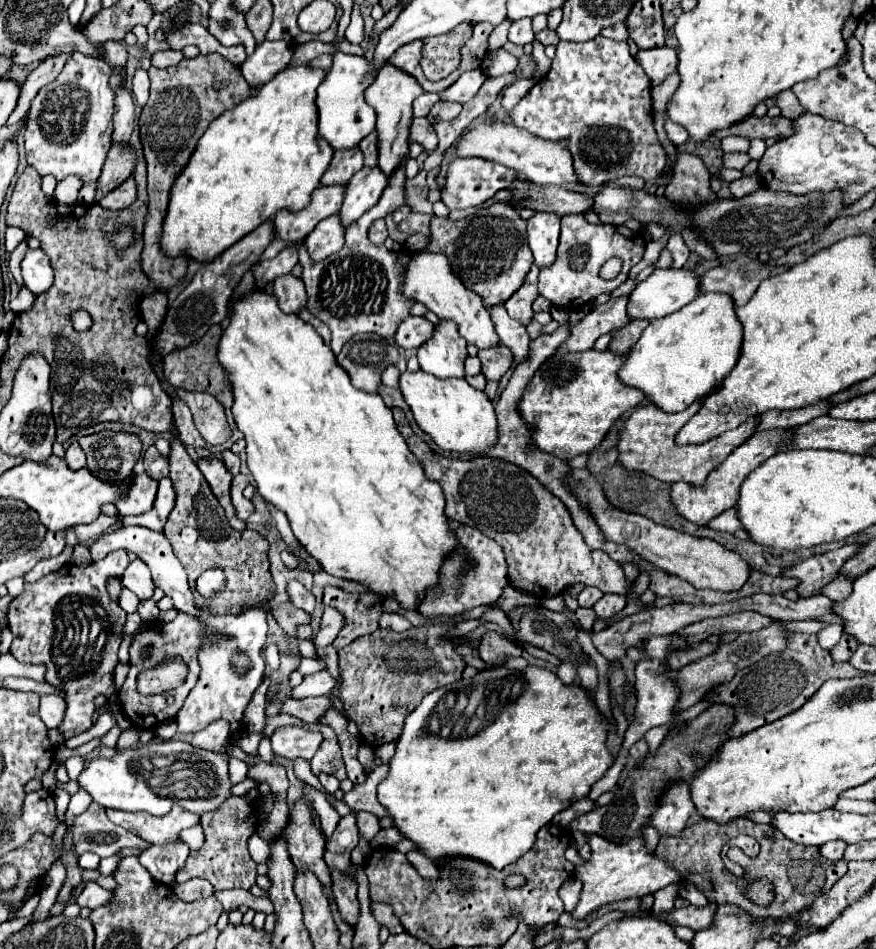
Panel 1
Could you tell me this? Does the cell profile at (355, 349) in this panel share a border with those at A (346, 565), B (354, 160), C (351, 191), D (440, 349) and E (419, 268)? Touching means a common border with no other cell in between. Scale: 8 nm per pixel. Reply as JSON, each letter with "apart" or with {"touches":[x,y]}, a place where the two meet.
{"A":{"touches":[350,378]},"B":"apart","C":"apart","D":"apart","E":"apart"}

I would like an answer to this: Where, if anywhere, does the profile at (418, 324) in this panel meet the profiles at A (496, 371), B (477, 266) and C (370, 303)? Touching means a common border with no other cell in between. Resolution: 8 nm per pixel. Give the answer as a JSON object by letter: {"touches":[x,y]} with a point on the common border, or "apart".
{"A":"apart","B":"apart","C":{"touches":[398,324]}}

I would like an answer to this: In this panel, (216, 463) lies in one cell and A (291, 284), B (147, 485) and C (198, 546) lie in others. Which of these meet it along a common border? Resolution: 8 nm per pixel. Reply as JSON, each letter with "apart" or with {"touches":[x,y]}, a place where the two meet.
{"A":"apart","B":"apart","C":{"touches":[218,500]}}

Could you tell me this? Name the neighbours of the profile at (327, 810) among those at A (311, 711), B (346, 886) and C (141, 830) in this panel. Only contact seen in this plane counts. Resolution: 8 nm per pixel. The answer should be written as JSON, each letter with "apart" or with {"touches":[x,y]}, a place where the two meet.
{"A":"apart","B":"apart","C":"apart"}

